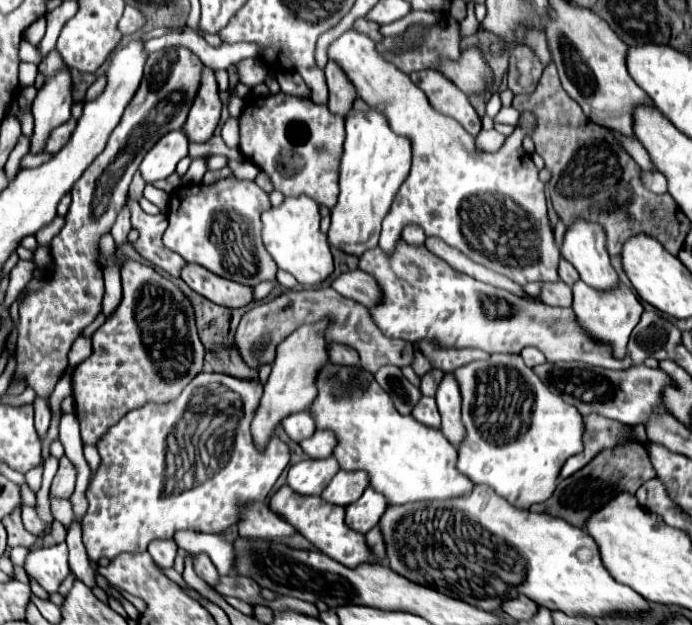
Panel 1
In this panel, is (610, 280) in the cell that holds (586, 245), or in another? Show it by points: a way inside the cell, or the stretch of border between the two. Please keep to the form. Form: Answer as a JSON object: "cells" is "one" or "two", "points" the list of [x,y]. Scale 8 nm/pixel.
{"cells":"one","points":[[594,266]]}

